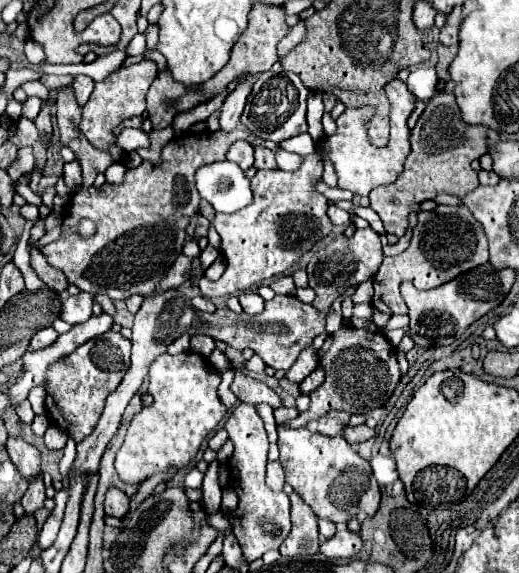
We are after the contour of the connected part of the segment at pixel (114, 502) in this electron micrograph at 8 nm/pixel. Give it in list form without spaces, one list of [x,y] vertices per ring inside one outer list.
[[[110,488],[106,492],[106,500],[104,500],[104,512],[108,516],[114,516],[114,518],[122,518],[126,512],[128,512],[128,502],[130,498],[118,490],[118,488]]]

